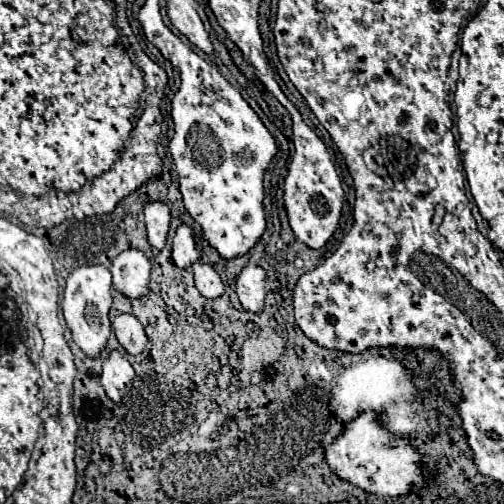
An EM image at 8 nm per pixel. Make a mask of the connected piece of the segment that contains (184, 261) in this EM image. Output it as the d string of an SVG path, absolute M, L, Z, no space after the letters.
M181 224L177 228L171 252L173 252L171 258L173 258L175 266L179 266L179 268L191 268L191 264L201 258L201 250L197 250L195 236L193 236L193 230L189 226Z

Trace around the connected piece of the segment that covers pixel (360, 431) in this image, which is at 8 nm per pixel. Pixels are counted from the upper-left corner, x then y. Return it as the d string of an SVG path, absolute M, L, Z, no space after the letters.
M365 412L353 420L345 432L327 448L327 464L343 480L353 482L361 490L377 496L405 496L413 486L423 486L421 454L411 446L407 438L391 436L379 422L375 412Z

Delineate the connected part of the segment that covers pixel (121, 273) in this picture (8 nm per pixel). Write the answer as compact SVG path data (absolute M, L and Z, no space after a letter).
M139 250L121 252L111 266L113 288L127 298L141 298L149 292L149 272L151 262Z

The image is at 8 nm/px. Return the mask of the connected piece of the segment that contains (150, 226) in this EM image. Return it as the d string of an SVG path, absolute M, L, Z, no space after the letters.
M149 202L145 206L145 224L147 224L147 240L153 250L163 250L167 242L171 214L163 202Z

